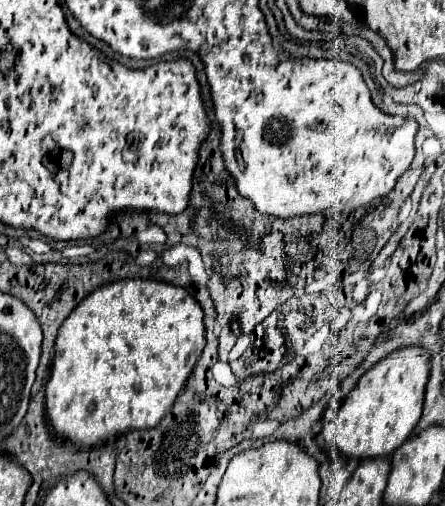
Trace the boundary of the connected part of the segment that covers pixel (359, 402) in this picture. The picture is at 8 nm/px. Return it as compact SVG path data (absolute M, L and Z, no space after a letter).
M400 348L382 358L343 400L336 420L322 420L318 442L328 454L344 458L390 456L416 428L422 416L428 382L428 354L424 348Z

